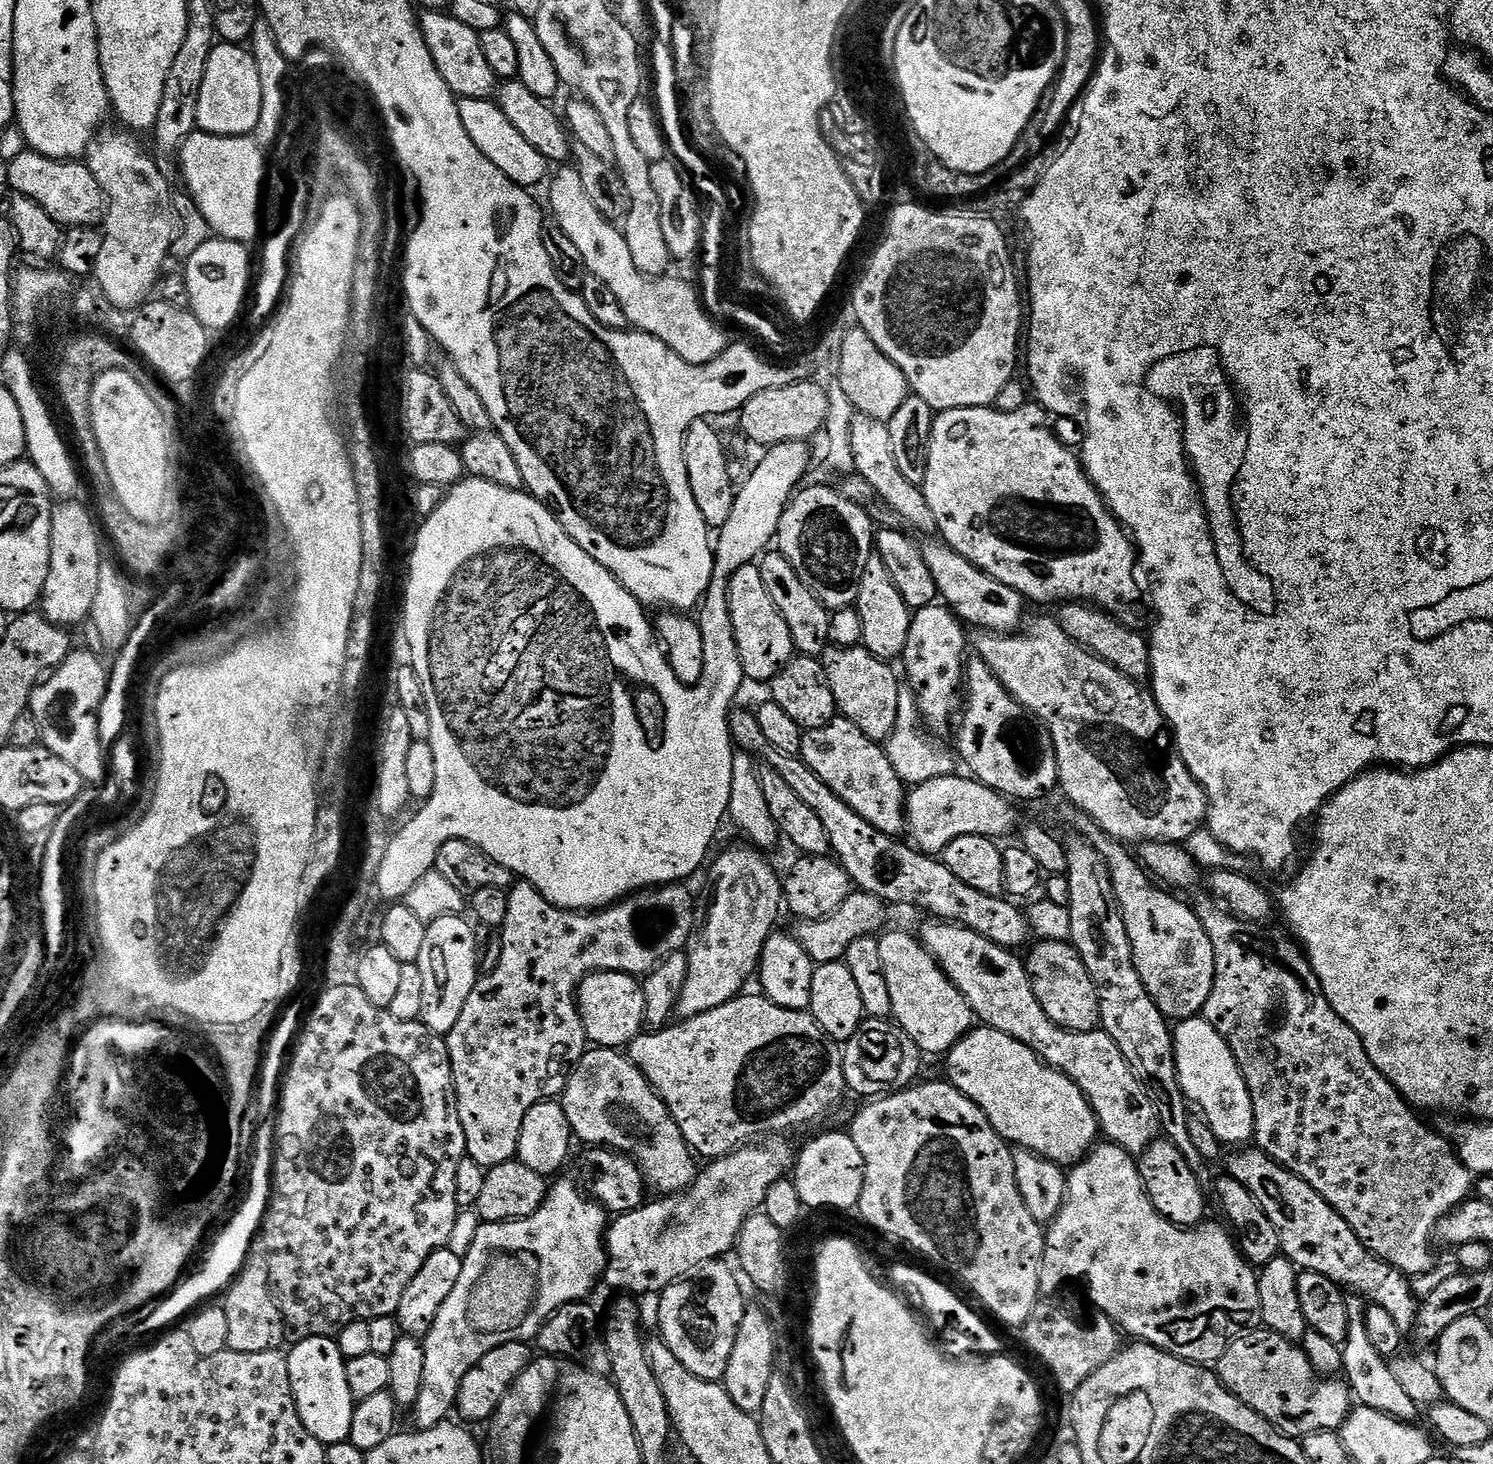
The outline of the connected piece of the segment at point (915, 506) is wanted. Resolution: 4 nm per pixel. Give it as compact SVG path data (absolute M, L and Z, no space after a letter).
M856 414L850 426L850 444L853 448L855 475L861 476L870 486L870 490L874 490L877 501L886 505L901 525L909 524L904 526L913 533L921 532L924 538L935 537L936 519L934 514L930 514L930 502L926 502L923 487L909 482L898 467L898 461L894 459L894 442L890 439L887 423L878 418Z

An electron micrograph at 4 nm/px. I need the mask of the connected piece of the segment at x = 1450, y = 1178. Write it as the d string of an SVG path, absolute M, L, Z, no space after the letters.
M1204 894L1200 901L1195 901L1194 911L1210 942L1214 946L1214 986L1210 990L1210 998L1203 1010L1203 1017L1222 1034L1222 1038L1230 1046L1234 1058L1238 1062L1238 1070L1242 1070L1242 1078L1250 1090L1250 1102L1254 1102L1254 1137L1255 1147L1265 1152L1271 1160L1279 1162L1287 1172L1292 1172L1298 1178L1302 1178L1326 1202L1335 1212L1344 1219L1354 1230L1354 1234L1360 1239L1379 1260L1385 1260L1390 1266L1394 1266L1399 1272L1403 1272L1409 1278L1424 1276L1432 1268L1432 1248L1428 1243L1432 1236L1437 1235L1440 1219L1449 1216L1451 1212L1469 1199L1474 1192L1474 1177L1457 1157L1449 1141L1443 1135L1440 1136L1432 1128L1427 1128L1419 1120L1417 1113L1411 1104L1400 1095L1400 1092L1390 1083L1383 1074L1376 1069L1374 1062L1366 1054L1366 1046L1362 1046L1362 1038L1330 1006L1330 1002L1320 989L1318 978L1312 972L1312 965L1302 955L1301 949L1291 939L1287 940L1280 932L1271 932L1268 926L1247 924L1237 916L1219 907L1211 895Z

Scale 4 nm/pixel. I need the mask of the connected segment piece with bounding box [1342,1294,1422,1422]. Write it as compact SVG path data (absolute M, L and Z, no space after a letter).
M1355 1294L1348 1296L1346 1314L1350 1314L1350 1326L1346 1342L1342 1345L1343 1379L1359 1407L1378 1410L1399 1420L1415 1421L1417 1419L1415 1416L1419 1412L1421 1415L1421 1405L1410 1402L1408 1395L1402 1391L1400 1383L1394 1379L1394 1373L1390 1371L1389 1357L1378 1354L1378 1350L1371 1345L1370 1338L1366 1335L1365 1307L1365 1301L1361 1297Z

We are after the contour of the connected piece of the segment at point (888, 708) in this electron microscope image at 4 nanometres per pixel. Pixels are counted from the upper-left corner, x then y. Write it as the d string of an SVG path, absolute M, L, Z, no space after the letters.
M830 646L824 651L822 663L830 690L834 693L836 711L843 719L854 722L866 738L877 742L887 741L888 735L898 722L898 694L902 691L902 680L887 660L879 660L863 646L837 648Z

